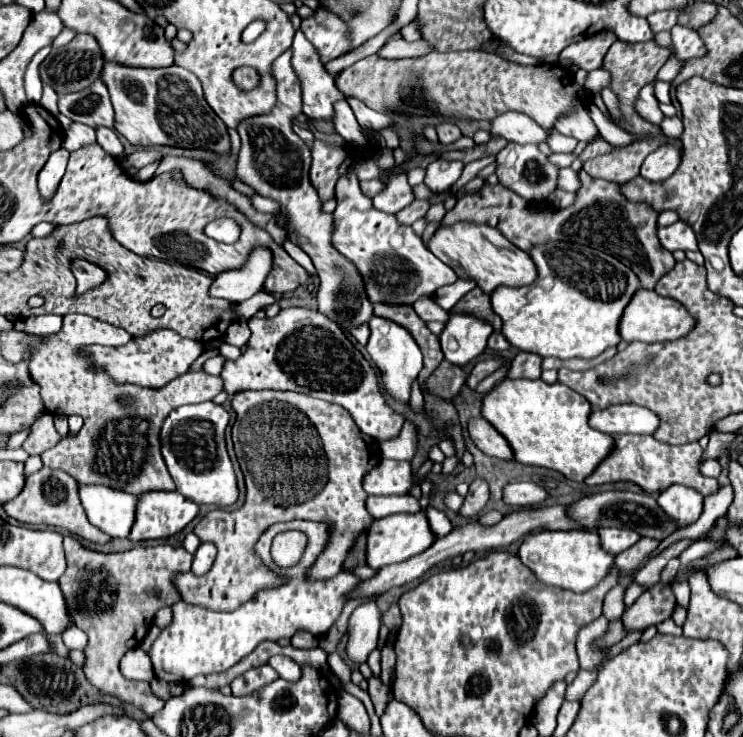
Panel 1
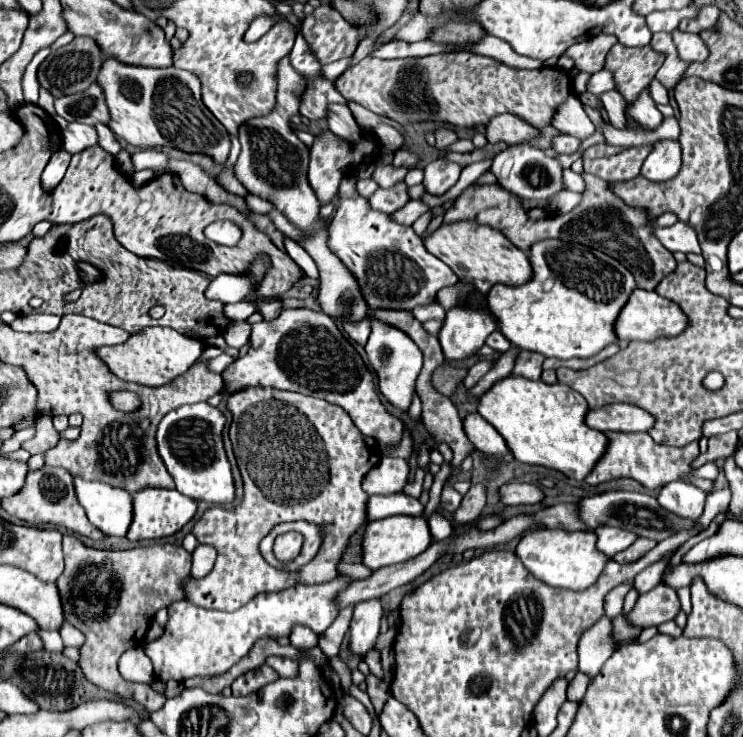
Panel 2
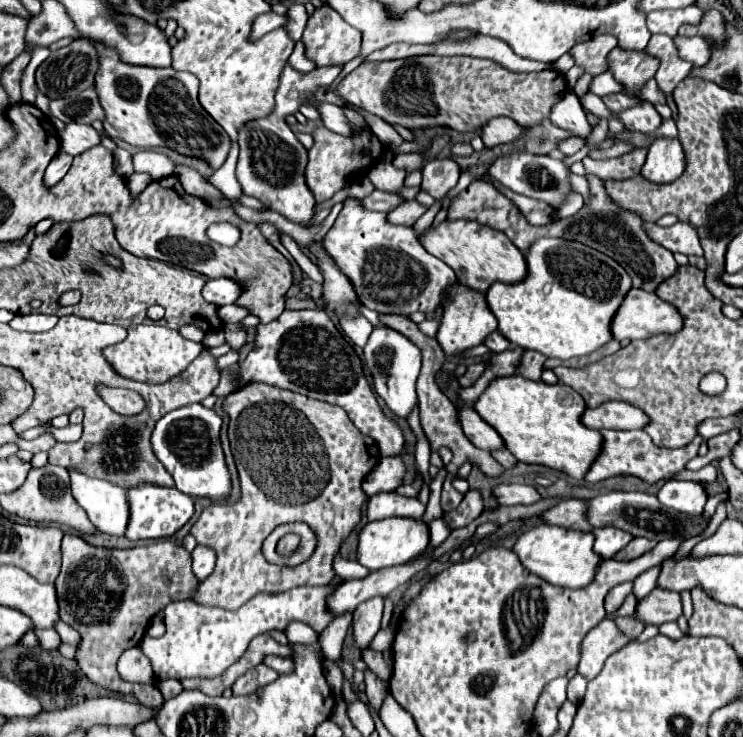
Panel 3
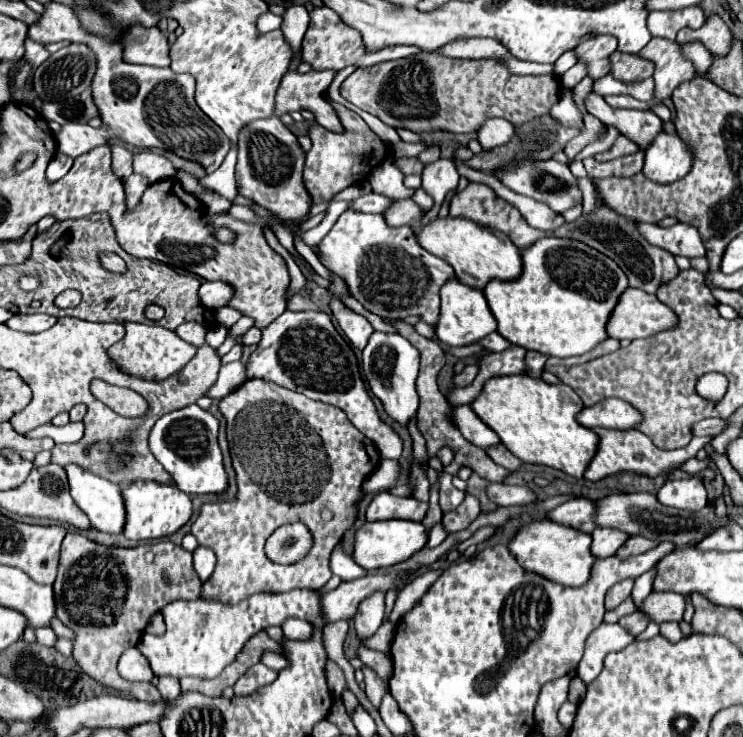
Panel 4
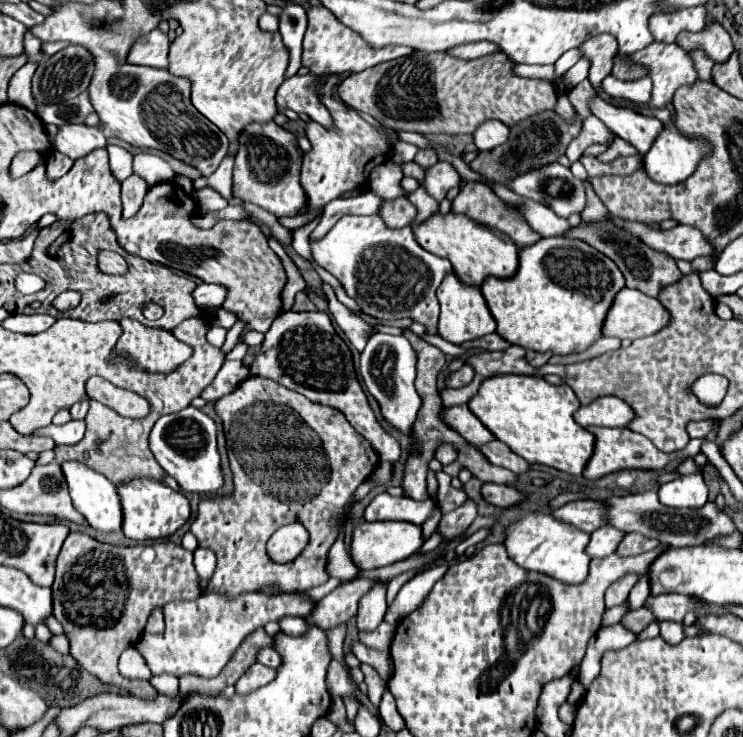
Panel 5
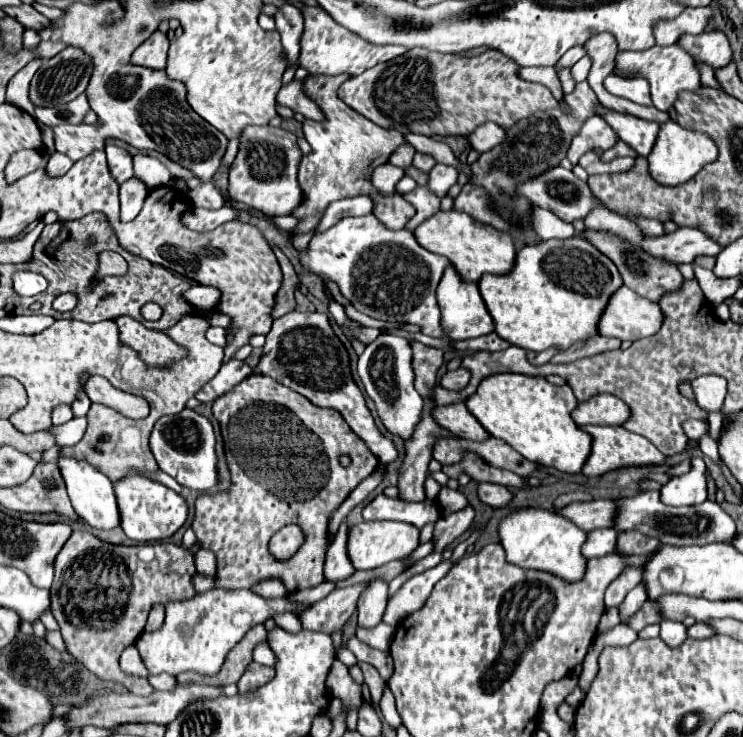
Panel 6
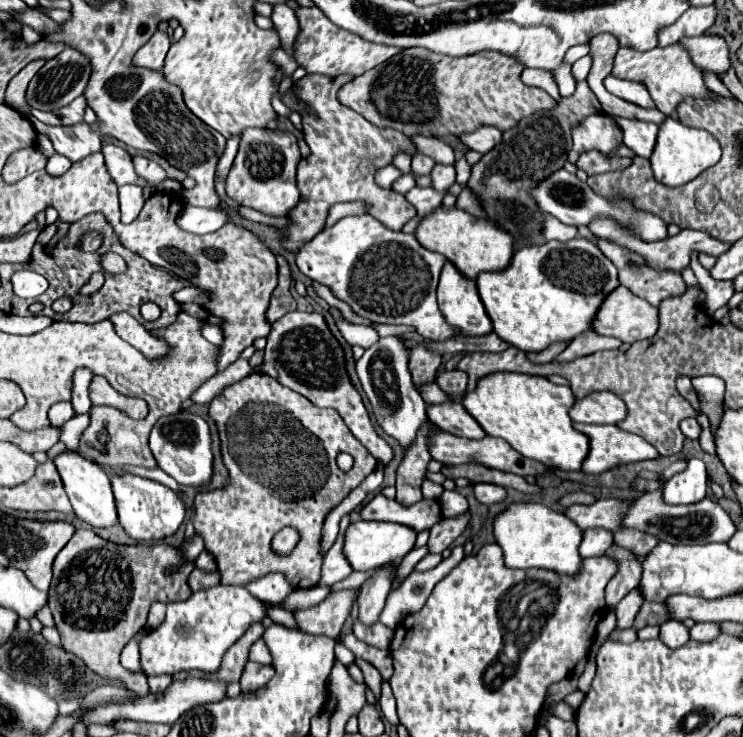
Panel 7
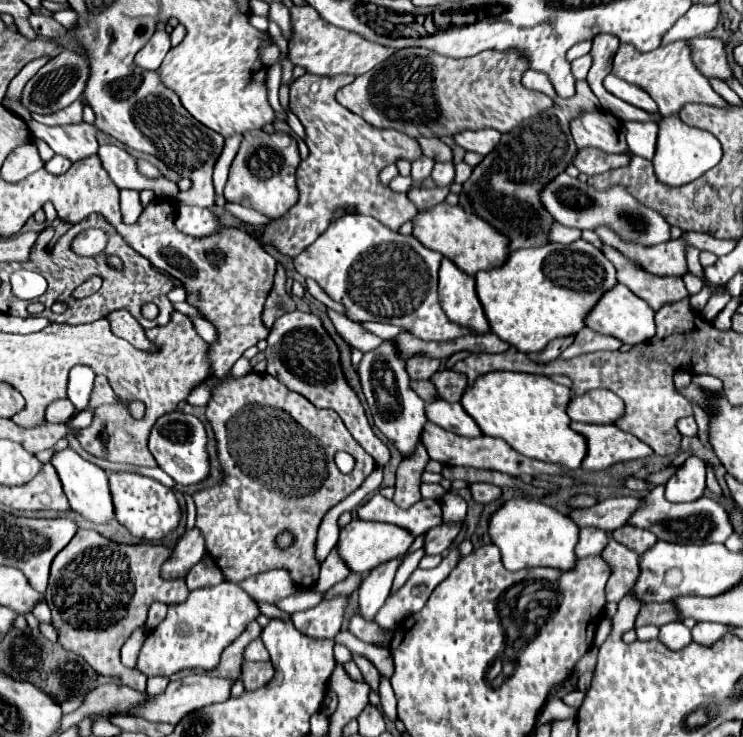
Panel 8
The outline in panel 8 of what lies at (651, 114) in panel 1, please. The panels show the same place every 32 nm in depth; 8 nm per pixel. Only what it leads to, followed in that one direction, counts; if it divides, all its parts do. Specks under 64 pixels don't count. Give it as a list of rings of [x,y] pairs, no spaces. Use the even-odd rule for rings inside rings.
[[[624,122],[624,126],[628,130],[626,142],[630,146],[630,152],[646,160],[652,160],[656,150],[656,134],[658,134],[656,122]]]

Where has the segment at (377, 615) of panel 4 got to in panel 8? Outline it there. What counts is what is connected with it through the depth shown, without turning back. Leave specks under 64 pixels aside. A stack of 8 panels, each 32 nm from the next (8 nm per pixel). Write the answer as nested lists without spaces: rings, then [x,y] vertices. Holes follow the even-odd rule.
[[[402,558],[388,560],[384,564],[378,564],[364,576],[364,580],[360,584],[360,610],[362,610],[364,620],[370,622],[374,618],[374,614],[386,602],[400,562],[402,562]]]

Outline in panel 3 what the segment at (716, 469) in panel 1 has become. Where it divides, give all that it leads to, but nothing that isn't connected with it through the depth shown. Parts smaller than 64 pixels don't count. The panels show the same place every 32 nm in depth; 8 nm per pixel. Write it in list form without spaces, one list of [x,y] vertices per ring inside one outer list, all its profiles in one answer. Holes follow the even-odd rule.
[[[708,464],[708,466],[704,466],[702,470],[681,471],[676,475],[675,479],[692,480],[692,481],[700,481],[700,482],[714,482],[714,480],[716,480],[716,474],[718,474],[718,470],[716,470],[716,466],[712,466],[712,464]]]

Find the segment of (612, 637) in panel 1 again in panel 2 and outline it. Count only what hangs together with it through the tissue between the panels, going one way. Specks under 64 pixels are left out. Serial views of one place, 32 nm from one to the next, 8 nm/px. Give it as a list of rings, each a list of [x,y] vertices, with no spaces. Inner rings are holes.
[[[618,616],[614,622],[614,638],[616,640],[626,640],[626,638],[638,638],[642,628],[636,628],[634,624],[628,624],[626,616]]]

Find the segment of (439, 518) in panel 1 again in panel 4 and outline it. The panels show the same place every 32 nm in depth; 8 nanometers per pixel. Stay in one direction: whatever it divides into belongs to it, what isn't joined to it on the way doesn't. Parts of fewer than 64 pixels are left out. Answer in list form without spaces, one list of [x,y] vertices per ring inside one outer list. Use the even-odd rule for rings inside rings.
[[[436,524],[434,528],[432,528],[432,532],[430,532],[430,536],[428,536],[428,542],[426,542],[426,548],[436,548],[442,540],[446,538],[446,532],[444,532],[444,528],[442,528],[442,524]]]

